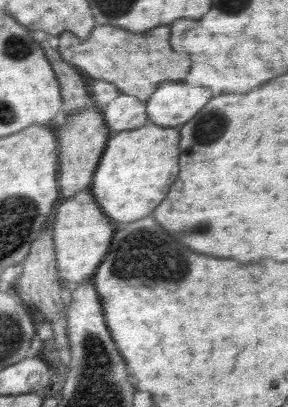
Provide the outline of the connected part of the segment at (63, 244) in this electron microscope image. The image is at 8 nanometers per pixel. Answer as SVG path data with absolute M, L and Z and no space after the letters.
M89 189L65 199L60 198L54 206L52 217L52 238L60 277L71 282L71 287L92 280L109 251L108 247L115 232L114 222L106 216Z

